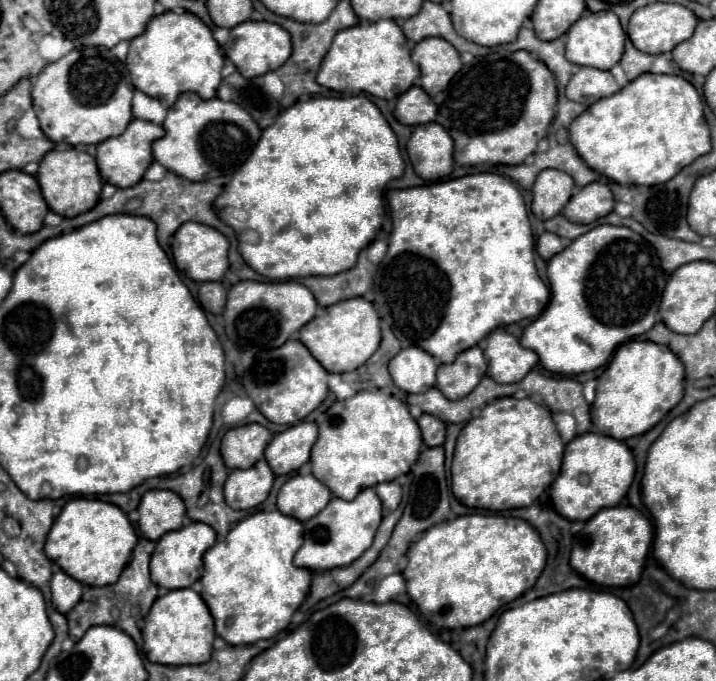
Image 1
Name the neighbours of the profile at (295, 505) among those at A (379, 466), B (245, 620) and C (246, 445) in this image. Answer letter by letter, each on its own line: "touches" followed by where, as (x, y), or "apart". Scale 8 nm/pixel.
A: touches (322, 483)
B: touches (289, 515)
C: apart

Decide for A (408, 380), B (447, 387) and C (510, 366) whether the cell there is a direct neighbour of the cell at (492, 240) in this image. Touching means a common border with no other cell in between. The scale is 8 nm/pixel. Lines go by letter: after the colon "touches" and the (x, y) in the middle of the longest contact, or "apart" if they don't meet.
A: touches (425, 351)
B: touches (458, 353)
C: touches (491, 331)

